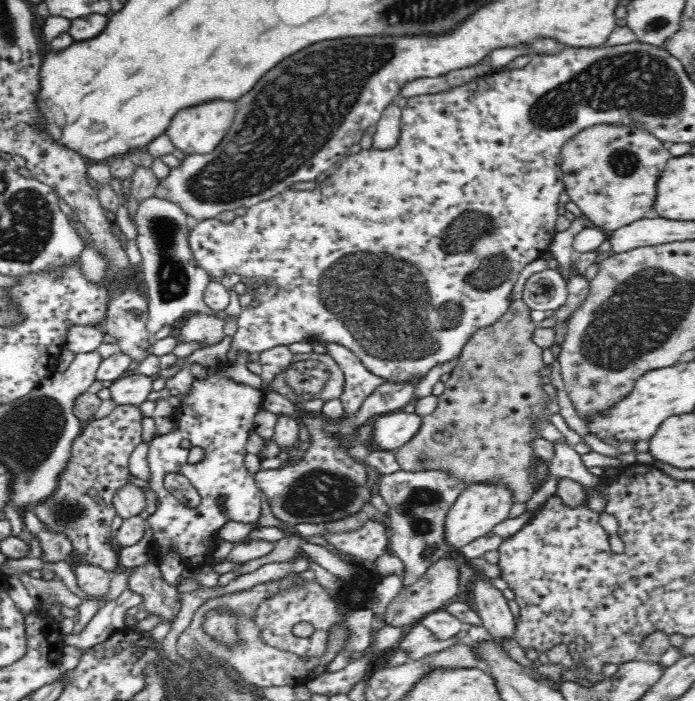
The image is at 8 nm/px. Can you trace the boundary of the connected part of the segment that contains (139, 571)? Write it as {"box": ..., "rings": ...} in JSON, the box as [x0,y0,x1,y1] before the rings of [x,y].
{"box":[121,562,180,620],"rings":[[[146,562],[134,568],[121,568],[121,572],[132,574],[128,580],[128,588],[142,595],[145,610],[159,614],[161,620],[176,618],[180,610],[178,590],[164,580],[158,565]]]}

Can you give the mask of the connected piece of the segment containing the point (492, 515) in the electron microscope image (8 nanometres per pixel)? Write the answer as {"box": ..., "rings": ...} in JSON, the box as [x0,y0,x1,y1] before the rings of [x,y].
{"box":[444,483,514,550],"rings":[[[472,483],[468,485],[454,501],[444,520],[444,539],[451,550],[466,546],[492,531],[499,522],[509,518],[510,508],[514,504],[512,493],[504,485],[488,485],[488,483]]]}

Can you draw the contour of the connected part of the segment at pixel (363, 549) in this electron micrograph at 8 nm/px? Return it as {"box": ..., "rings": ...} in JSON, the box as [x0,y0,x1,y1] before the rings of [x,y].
{"box":[323,519,389,562],"rings":[[[367,519],[359,531],[342,534],[326,533],[323,537],[333,544],[341,554],[349,554],[351,558],[374,562],[378,556],[389,552],[386,526],[370,519]]]}

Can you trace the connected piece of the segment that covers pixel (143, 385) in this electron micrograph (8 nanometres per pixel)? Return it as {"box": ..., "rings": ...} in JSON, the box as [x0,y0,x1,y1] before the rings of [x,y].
{"box":[109,374,152,406],"rings":[[[143,374],[126,375],[109,387],[114,406],[136,405],[146,402],[152,392],[152,380]]]}

